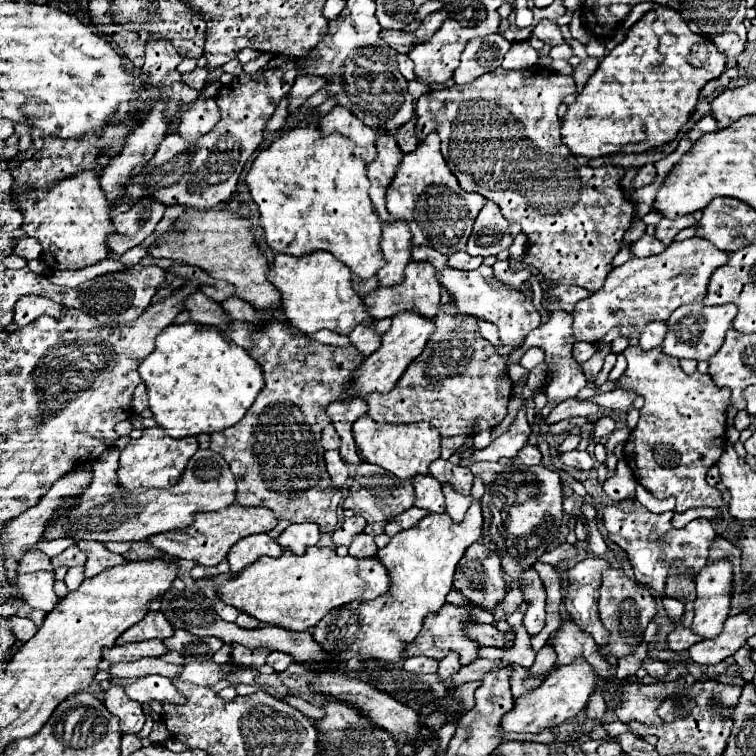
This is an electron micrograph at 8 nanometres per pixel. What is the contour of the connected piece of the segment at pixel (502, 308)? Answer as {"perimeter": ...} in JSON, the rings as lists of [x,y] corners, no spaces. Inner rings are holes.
{"perimeter":[[[482,264],[478,270],[472,270],[472,272],[444,268],[442,272],[438,272],[438,280],[450,292],[458,310],[462,310],[464,314],[470,314],[478,320],[486,320],[486,322],[496,324],[500,330],[500,340],[504,344],[518,348],[520,342],[524,340],[524,336],[540,324],[540,312],[532,304],[532,292],[528,296],[522,288],[518,290],[514,286],[504,284],[502,280],[498,280],[494,276],[492,266]],[[528,300],[530,300],[530,304],[528,304]]]}

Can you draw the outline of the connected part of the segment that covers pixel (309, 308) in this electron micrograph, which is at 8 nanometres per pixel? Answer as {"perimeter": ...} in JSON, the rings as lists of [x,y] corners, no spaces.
{"perimeter":[[[312,252],[304,258],[276,254],[268,270],[268,282],[280,292],[286,322],[304,334],[314,334],[322,328],[328,328],[336,334],[348,336],[354,326],[372,322],[362,298],[352,290],[350,270],[328,252]]]}

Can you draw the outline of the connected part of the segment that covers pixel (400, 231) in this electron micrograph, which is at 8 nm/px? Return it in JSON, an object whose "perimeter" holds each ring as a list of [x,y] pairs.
{"perimeter":[[[382,222],[382,252],[386,266],[376,274],[380,286],[396,286],[404,282],[404,268],[412,260],[412,232],[406,222]]]}

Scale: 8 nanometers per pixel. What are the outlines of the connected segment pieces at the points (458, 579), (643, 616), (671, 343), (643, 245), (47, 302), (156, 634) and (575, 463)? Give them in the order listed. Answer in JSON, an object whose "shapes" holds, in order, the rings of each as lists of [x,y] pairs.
{"shapes":[[[[480,542],[472,544],[470,564],[456,570],[454,588],[458,588],[468,600],[482,608],[496,608],[498,602],[504,598],[500,556],[486,550],[486,546]]],[[[604,570],[602,572],[602,586],[600,586],[600,618],[602,624],[610,632],[610,644],[598,648],[602,656],[614,654],[616,658],[628,656],[638,644],[642,644],[644,624],[648,624],[656,614],[656,600],[648,592],[648,588],[640,586],[638,582],[630,580],[622,570]]],[[[692,302],[680,306],[672,318],[668,318],[668,334],[662,344],[664,354],[674,358],[692,358],[692,360],[708,360],[714,356],[726,336],[726,330],[732,328],[732,320],[736,318],[738,308],[734,304],[722,304],[722,306],[706,306],[702,302]]],[[[644,234],[640,240],[636,240],[636,242],[630,246],[630,254],[636,256],[636,258],[654,256],[654,254],[660,254],[660,252],[664,252],[664,250],[666,250],[666,246],[660,244],[658,238],[648,236],[648,234]]],[[[22,296],[14,306],[14,322],[18,326],[26,326],[28,322],[36,320],[42,314],[52,314],[60,318],[62,306],[50,298],[40,298],[40,296]]],[[[148,612],[144,616],[144,620],[140,620],[138,624],[130,626],[118,640],[116,644],[130,644],[130,642],[144,642],[144,640],[152,640],[152,638],[168,638],[174,634],[172,624],[164,618],[162,612]]],[[[580,450],[560,454],[560,462],[568,468],[578,468],[578,470],[590,470],[594,466],[594,458],[588,452],[580,452]]]]}

